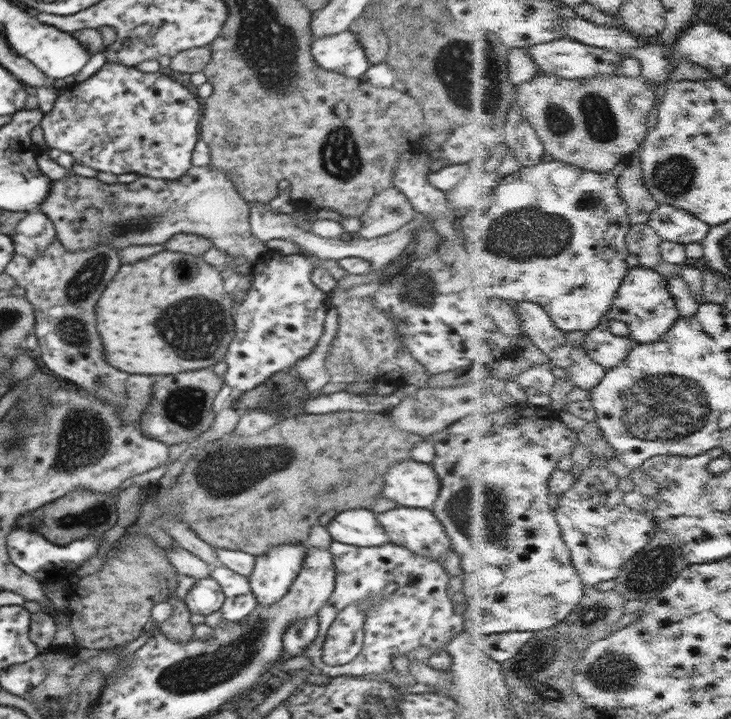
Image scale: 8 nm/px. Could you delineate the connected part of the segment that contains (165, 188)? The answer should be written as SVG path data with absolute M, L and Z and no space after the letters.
M192 165L184 176L176 180L164 180L142 176L132 183L107 184L96 177L84 177L69 173L62 180L51 183L50 193L40 205L42 211L55 226L55 238L70 252L88 250L103 244L110 248L122 249L129 246L163 245L175 234L197 234L213 242L218 250L240 258L236 263L226 265L238 266L257 262L268 249L251 231L249 221L249 204L241 198L236 185L224 170L216 167L199 167Z

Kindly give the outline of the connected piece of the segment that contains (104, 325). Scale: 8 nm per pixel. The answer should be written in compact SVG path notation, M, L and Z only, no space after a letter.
M160 252L136 264L126 264L106 286L98 302L96 326L104 342L104 356L112 366L130 374L178 374L186 370L212 368L224 360L234 339L234 298L224 290L219 268L205 263L198 255Z

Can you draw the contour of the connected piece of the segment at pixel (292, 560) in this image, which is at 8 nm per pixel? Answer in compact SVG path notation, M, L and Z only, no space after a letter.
M306 543L284 544L256 556L249 584L258 606L272 606L294 582L306 555Z

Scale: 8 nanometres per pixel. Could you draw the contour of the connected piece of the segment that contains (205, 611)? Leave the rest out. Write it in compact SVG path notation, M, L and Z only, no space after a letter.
M202 578L188 590L185 605L190 614L200 614L206 617L221 610L225 602L224 595L220 584L214 578Z

